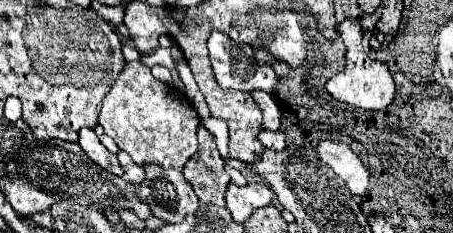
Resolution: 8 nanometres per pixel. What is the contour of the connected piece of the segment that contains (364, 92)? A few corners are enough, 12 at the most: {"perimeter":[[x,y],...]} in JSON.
{"perimeter":[[356,20],[338,24],[348,60],[326,82],[332,96],[386,110],[396,92],[390,68],[366,56]]}

